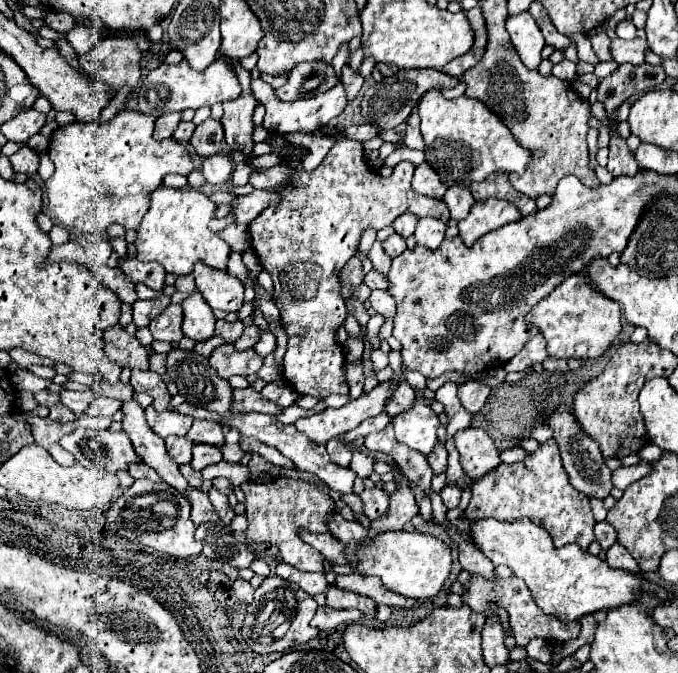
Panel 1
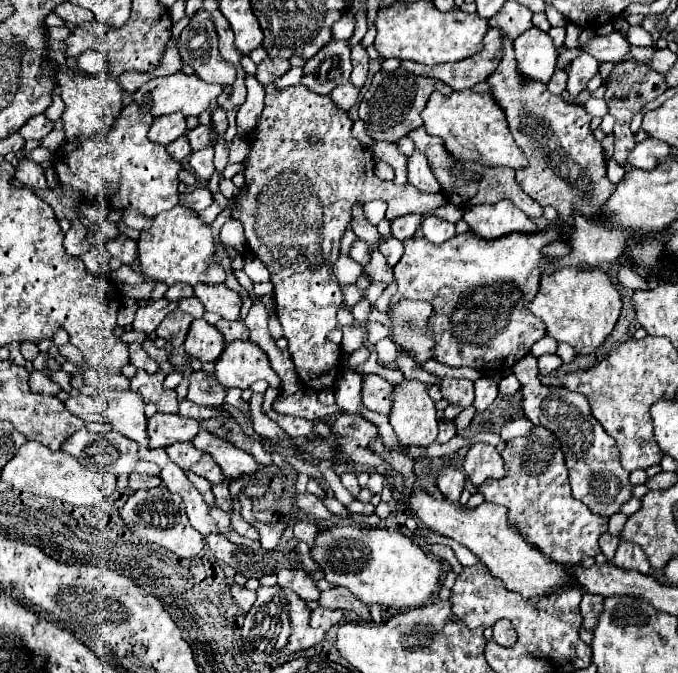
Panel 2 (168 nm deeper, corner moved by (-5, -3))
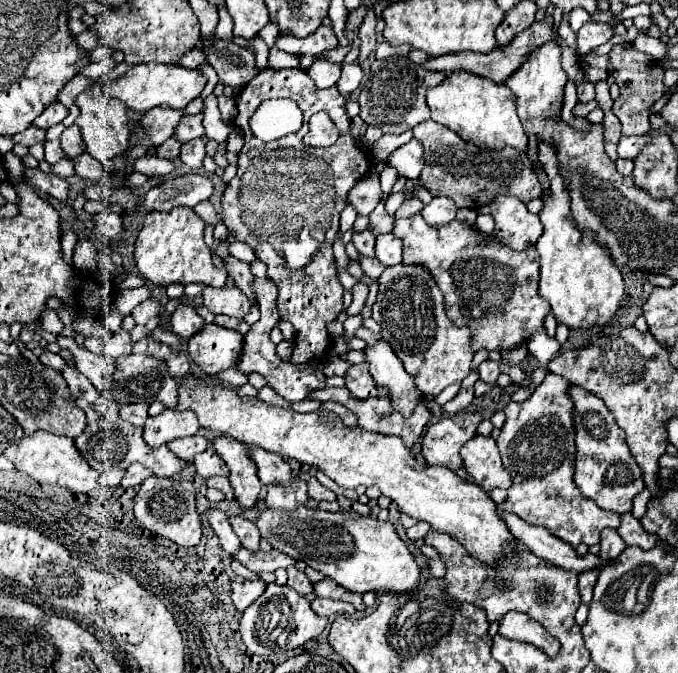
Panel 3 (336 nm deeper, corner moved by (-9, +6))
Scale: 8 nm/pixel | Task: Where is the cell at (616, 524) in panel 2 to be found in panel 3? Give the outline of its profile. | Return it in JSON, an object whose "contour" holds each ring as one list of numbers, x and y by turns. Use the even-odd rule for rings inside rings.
{"contour":[[622,514,622,524,618,528,618,534,624,538,626,546,640,546,644,550,652,548,658,542,658,536,646,532,640,520,636,520,632,514]]}

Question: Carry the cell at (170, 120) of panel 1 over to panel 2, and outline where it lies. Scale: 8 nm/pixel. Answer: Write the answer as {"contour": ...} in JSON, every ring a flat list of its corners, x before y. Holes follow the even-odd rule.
{"contour":[[170,113,170,115,162,115,156,117,148,139,160,145,170,145,174,139,178,139,182,133,186,133,186,119,182,113]]}

